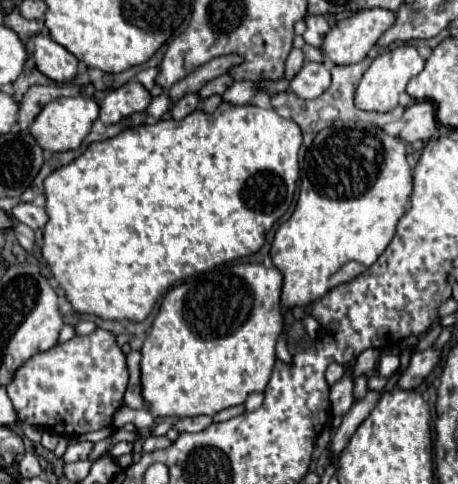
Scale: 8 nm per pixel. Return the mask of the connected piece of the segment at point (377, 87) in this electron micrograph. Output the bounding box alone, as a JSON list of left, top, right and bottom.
[354,46,424,112]

